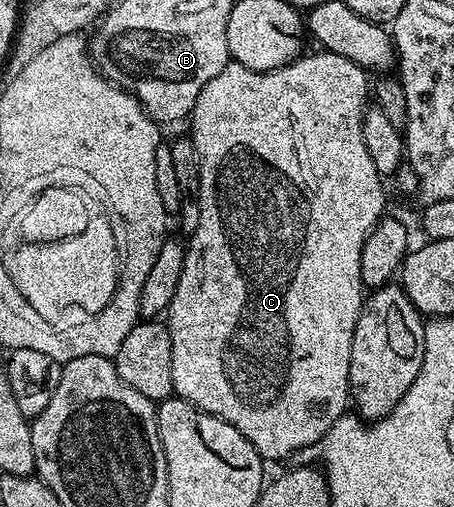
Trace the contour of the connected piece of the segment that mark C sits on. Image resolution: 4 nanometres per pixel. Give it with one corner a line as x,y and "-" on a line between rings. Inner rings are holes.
315,51
301,54
286,66
269,72
255,72
229,62
222,71
214,74
214,78
210,78
210,82
206,82
206,86
202,86
202,94
198,94
190,113
190,135
200,167
198,226
187,241
182,278
178,278
174,302
170,302
166,313
172,343
175,395
198,410
234,426
234,430
250,441
256,453
268,462
287,461
298,450
318,443
322,434
326,434
326,430
330,430
330,426
345,415
347,408
344,407
349,407
350,346
354,342
354,326
358,322
360,305
366,299
360,283
362,246
370,230
386,212
385,181
380,172
374,170
374,162
366,151
366,142
362,142
362,118
364,109
370,104
369,73
350,62
350,58
342,58
342,54

